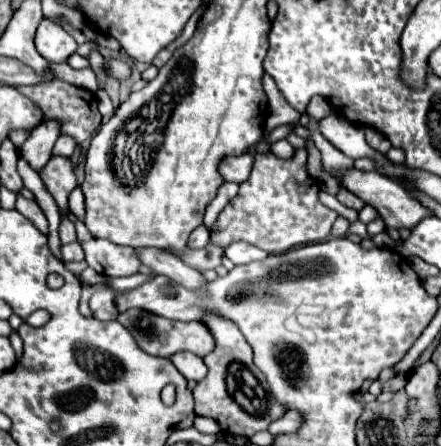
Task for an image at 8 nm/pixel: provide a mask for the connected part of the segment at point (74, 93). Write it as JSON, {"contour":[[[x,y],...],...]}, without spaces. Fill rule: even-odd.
{"contour":[[[52,80],[52,82],[42,82],[36,86],[20,86],[18,90],[42,110],[44,122],[48,122],[48,120],[60,122],[60,136],[72,136],[76,140],[76,144],[82,144],[100,128],[102,116],[98,112],[96,96],[84,88],[76,88],[66,82]]]}

